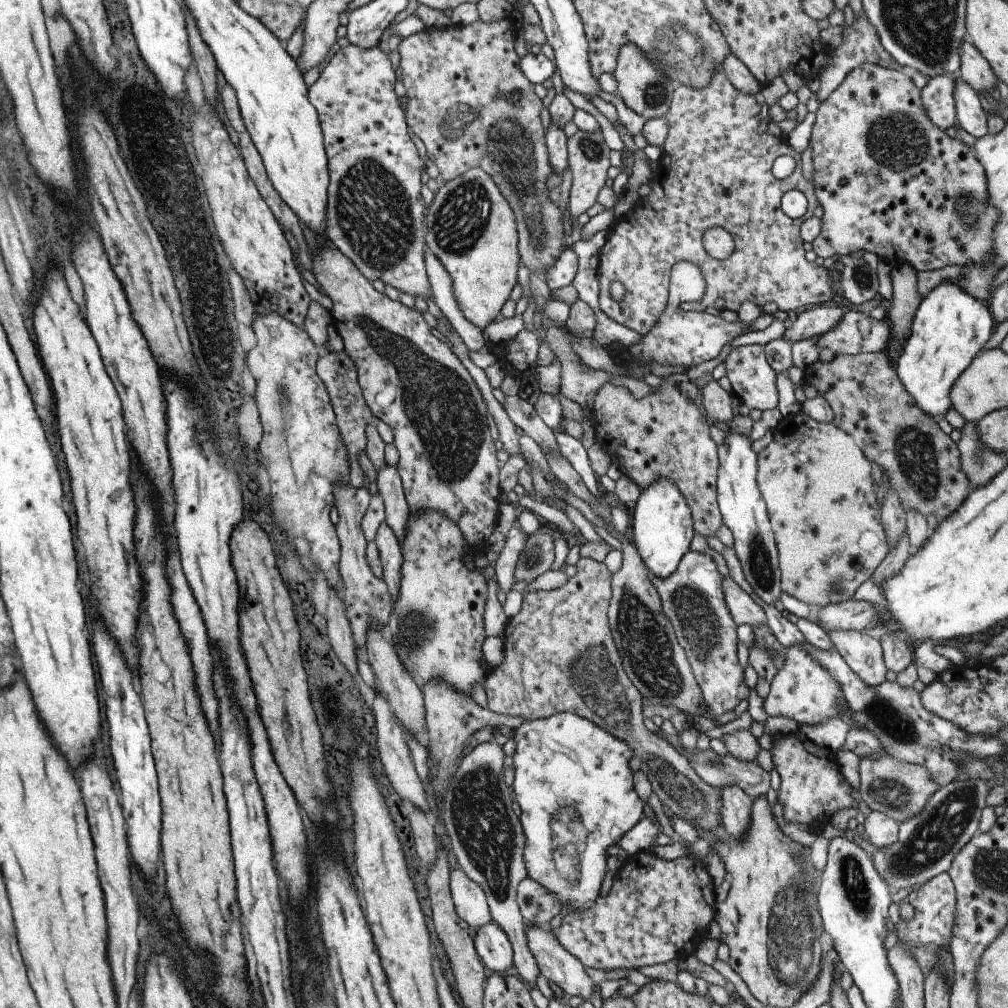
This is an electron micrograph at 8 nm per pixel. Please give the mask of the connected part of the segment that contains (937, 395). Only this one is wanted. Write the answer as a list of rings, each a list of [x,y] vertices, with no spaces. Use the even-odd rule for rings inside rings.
[[[943,280],[922,297],[906,346],[894,361],[900,382],[916,400],[918,408],[937,420],[952,407],[950,390],[995,332],[996,324],[982,300],[972,298],[956,281]]]

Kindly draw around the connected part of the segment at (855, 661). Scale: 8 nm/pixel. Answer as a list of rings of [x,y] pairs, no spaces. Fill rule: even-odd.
[[[828,630],[828,636],[840,656],[868,686],[876,686],[885,680],[888,670],[879,640],[852,630]]]

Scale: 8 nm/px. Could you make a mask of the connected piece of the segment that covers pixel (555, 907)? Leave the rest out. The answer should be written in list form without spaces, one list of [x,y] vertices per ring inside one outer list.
[[[530,876],[518,885],[516,900],[522,916],[532,925],[550,922],[562,908],[560,898]]]

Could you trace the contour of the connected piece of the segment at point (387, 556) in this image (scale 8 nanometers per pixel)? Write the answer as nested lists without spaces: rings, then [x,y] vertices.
[[[382,522],[375,538],[383,568],[383,580],[388,586],[392,603],[398,598],[400,588],[400,566],[402,566],[402,551],[398,538],[394,536],[392,528]]]

